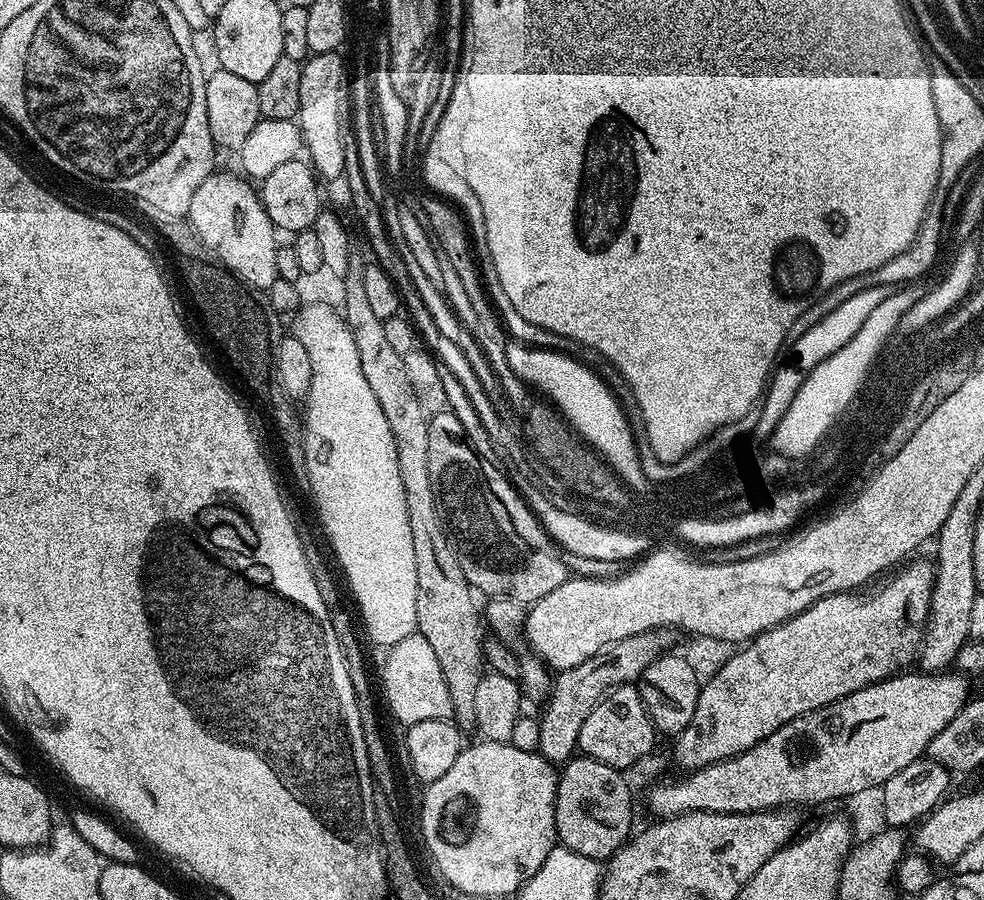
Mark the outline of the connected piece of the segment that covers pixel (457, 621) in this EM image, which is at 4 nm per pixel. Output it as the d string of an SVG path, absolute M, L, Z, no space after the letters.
M353 254L350 258L350 266L348 267L348 274L343 281L344 284L344 308L342 307L342 315L348 324L350 334L354 334L354 344L358 346L358 356L362 362L362 372L366 374L366 382L370 382L370 388L374 390L374 396L378 398L378 404L382 406L382 410L386 414L386 422L390 424L390 434L394 436L394 446L398 454L398 474L402 474L402 490L406 490L406 510L410 518L410 534L414 538L414 566L418 574L418 586L416 587L416 632L426 638L426 642L430 642L430 646L434 650L434 655L437 656L438 662L442 666L442 678L446 678L446 690L450 690L450 698L452 699L452 716L455 723L461 729L469 730L475 729L476 719L474 718L474 693L478 691L478 682L484 677L486 665L484 663L484 639L486 636L486 628L482 623L482 604L478 599L477 593L474 591L471 582L466 578L466 574L462 574L462 566L458 562L458 554L452 548L452 543L448 540L448 536L444 533L444 523L440 521L440 515L436 509L434 502L434 490L430 486L430 470L428 468L428 461L426 455L426 446L430 446L430 434L428 433L428 421L430 419L429 413L422 410L422 405L418 402L418 397L414 394L414 389L410 386L410 378L406 375L406 362L402 356L391 348L386 338L386 326L384 321L378 318L378 314L374 314L374 309L369 305L366 299L366 290L362 286L362 274L364 273L364 265L366 263L365 257L360 257L360 254Z

